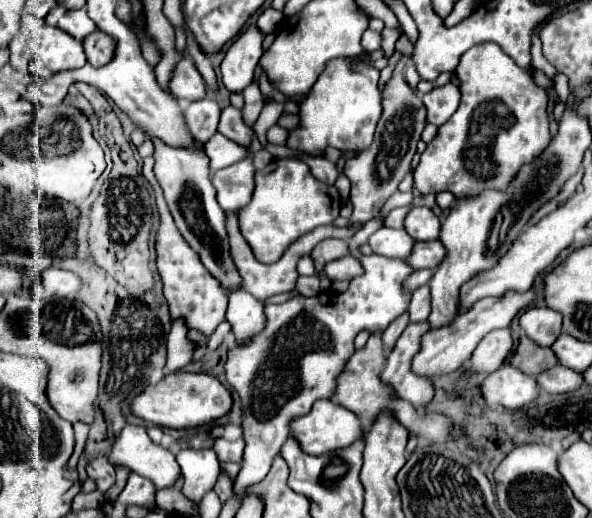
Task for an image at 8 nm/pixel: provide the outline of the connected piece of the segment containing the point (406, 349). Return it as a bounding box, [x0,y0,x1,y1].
[382,321,434,409]

